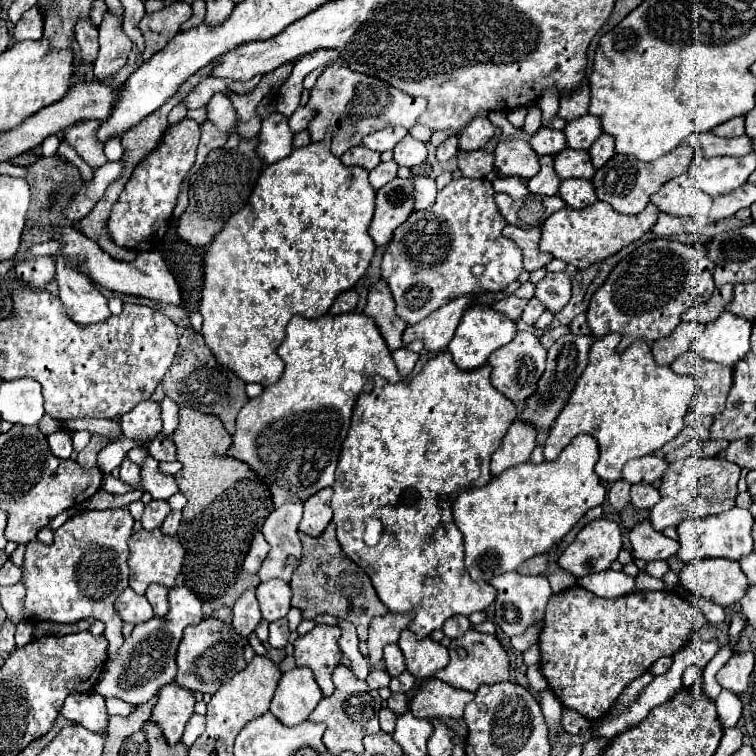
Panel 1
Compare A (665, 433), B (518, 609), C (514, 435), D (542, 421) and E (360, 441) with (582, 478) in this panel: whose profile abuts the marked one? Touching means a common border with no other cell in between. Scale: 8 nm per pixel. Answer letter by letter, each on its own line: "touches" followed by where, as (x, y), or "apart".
A: touches (598, 452)
B: touches (502, 574)
C: touches (511, 467)
D: apart
E: touches (461, 532)

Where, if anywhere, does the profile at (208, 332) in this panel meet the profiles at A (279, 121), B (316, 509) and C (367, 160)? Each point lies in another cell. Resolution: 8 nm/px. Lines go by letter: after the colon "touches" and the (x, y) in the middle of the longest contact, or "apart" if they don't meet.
A: touches (281, 158)
B: apart
C: touches (354, 165)

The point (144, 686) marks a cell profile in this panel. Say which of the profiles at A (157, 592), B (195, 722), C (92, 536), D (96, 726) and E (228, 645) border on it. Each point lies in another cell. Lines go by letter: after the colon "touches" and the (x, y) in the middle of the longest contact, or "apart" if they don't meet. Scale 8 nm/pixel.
A: touches (167, 605)
B: apart
C: touches (117, 650)
D: touches (98, 693)
E: touches (178, 646)

